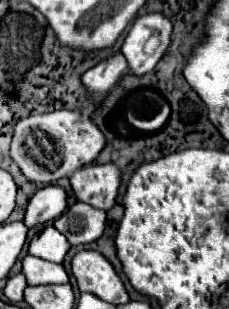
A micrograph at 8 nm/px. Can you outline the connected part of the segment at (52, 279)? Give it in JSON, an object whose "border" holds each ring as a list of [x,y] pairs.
{"border":[[[25,256],[21,264],[23,264],[21,274],[27,278],[29,286],[67,284],[69,282],[69,276],[61,264],[53,264],[41,258],[33,258],[33,256]]]}

